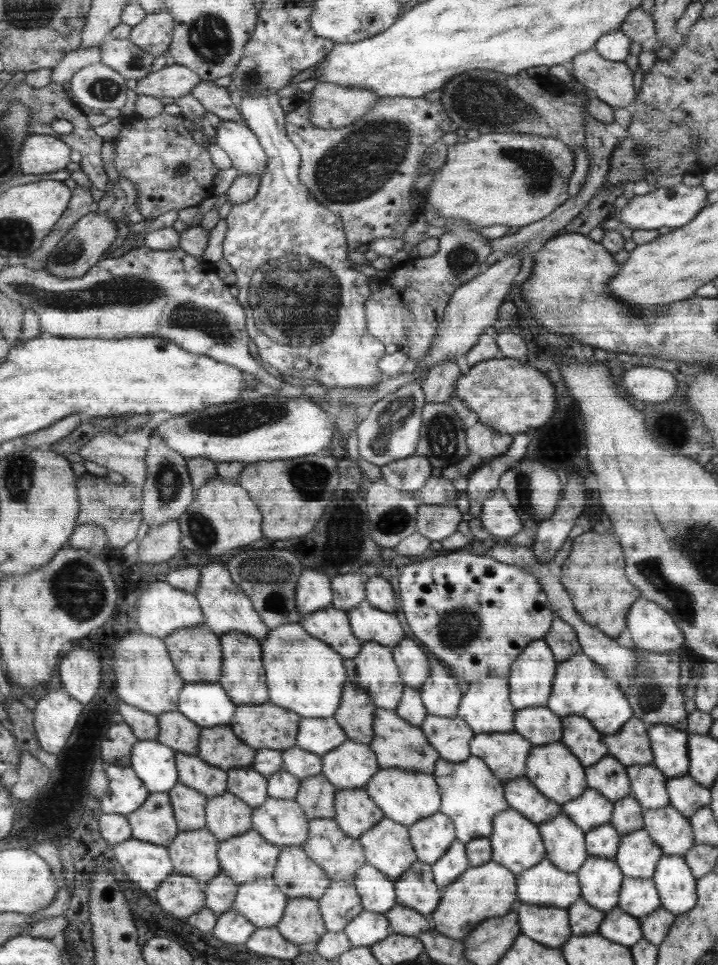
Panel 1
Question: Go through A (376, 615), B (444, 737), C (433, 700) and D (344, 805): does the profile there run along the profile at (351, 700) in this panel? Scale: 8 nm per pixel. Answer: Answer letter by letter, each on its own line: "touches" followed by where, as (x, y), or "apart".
A: apart
B: apart
C: apart
D: apart

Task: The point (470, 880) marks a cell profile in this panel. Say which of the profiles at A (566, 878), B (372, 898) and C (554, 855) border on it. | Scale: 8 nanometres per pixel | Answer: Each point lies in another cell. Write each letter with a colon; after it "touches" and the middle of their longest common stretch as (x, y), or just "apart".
A: touches (516, 889)
B: apart
C: apart

